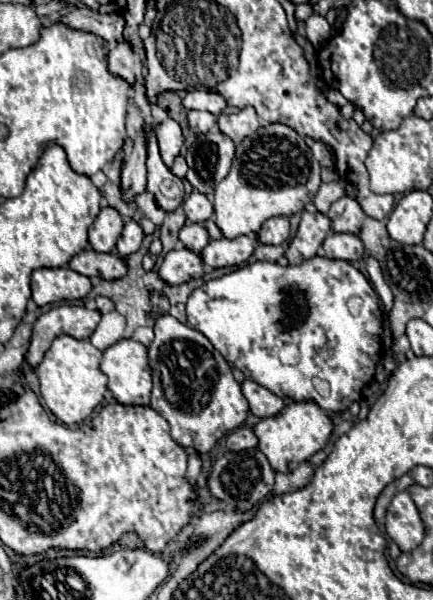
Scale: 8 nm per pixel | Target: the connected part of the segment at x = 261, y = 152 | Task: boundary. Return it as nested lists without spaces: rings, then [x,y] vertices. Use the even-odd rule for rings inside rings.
[[[271,123],[259,127],[255,135],[239,143],[229,175],[215,187],[215,223],[223,237],[235,239],[241,235],[257,235],[263,221],[273,215],[291,217],[311,203],[321,185],[321,165],[311,149],[291,127]]]

